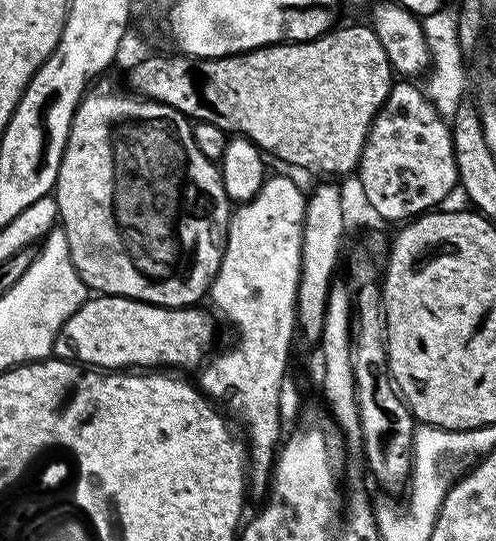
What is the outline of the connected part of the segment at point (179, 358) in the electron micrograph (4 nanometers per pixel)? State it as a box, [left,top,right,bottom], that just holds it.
[54,294,216,369]

